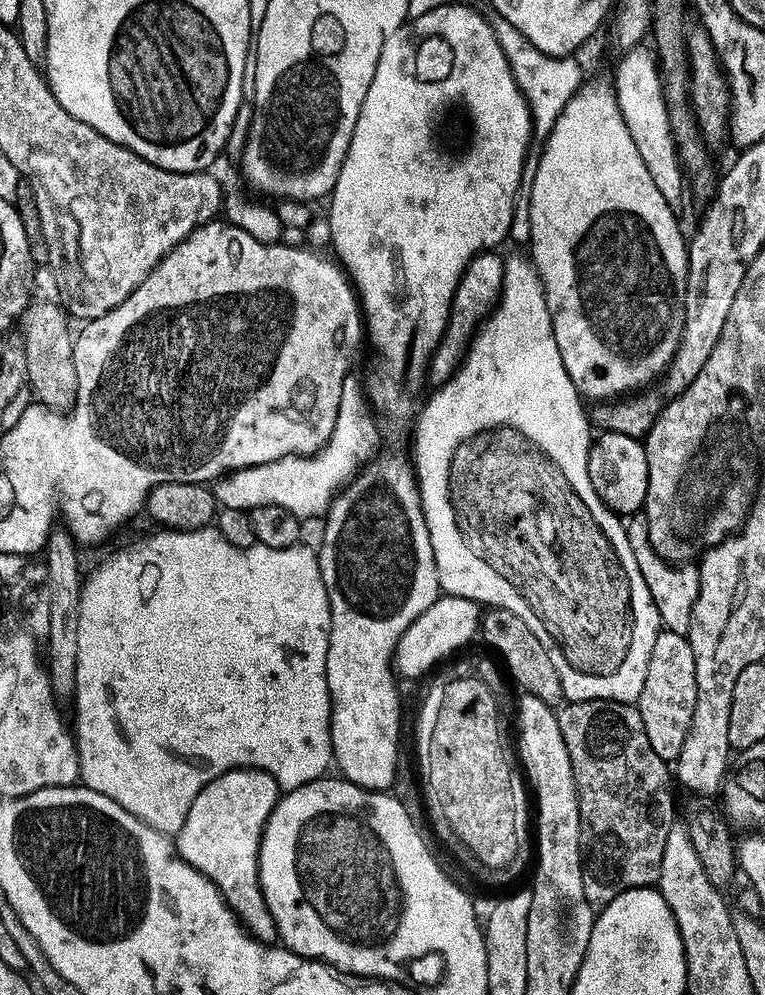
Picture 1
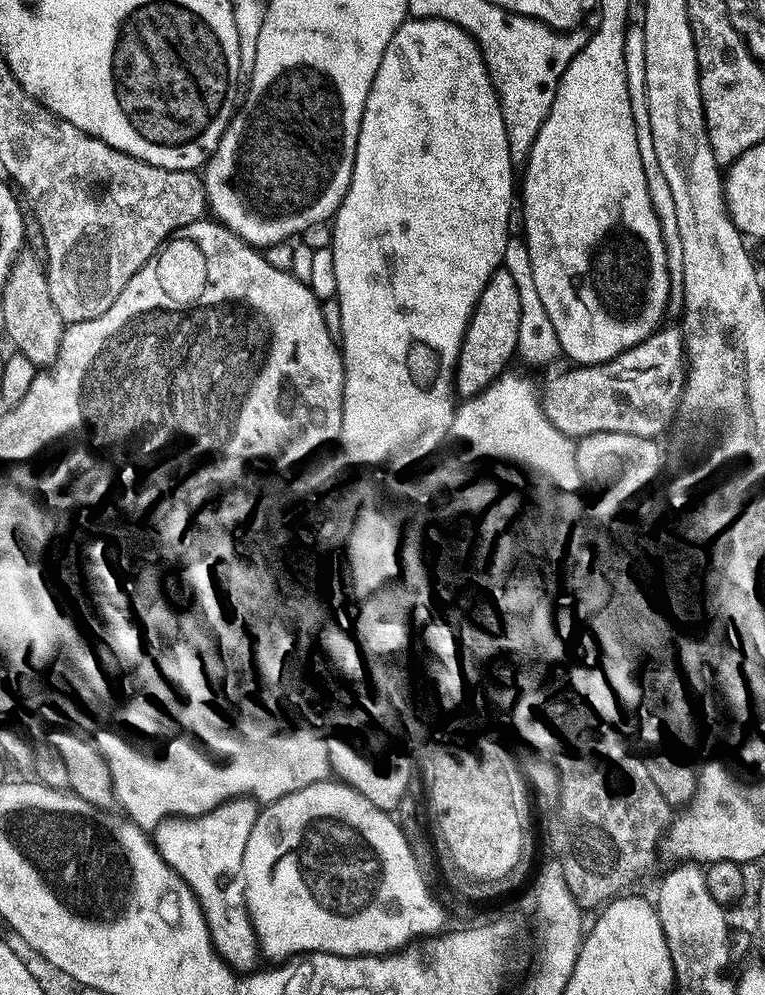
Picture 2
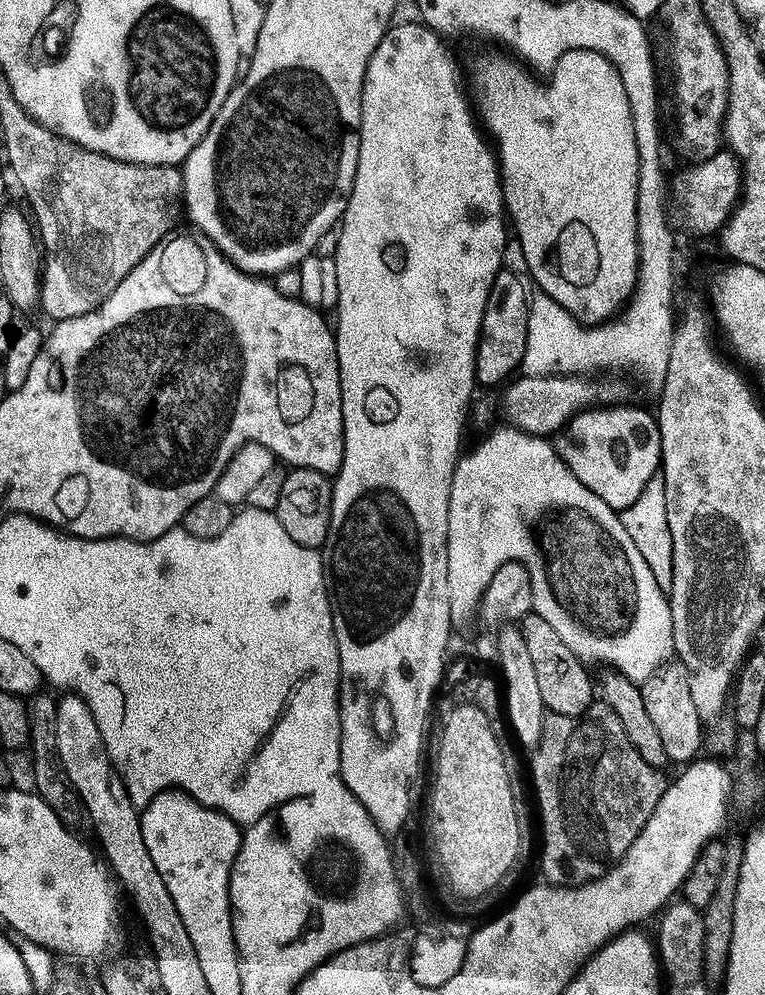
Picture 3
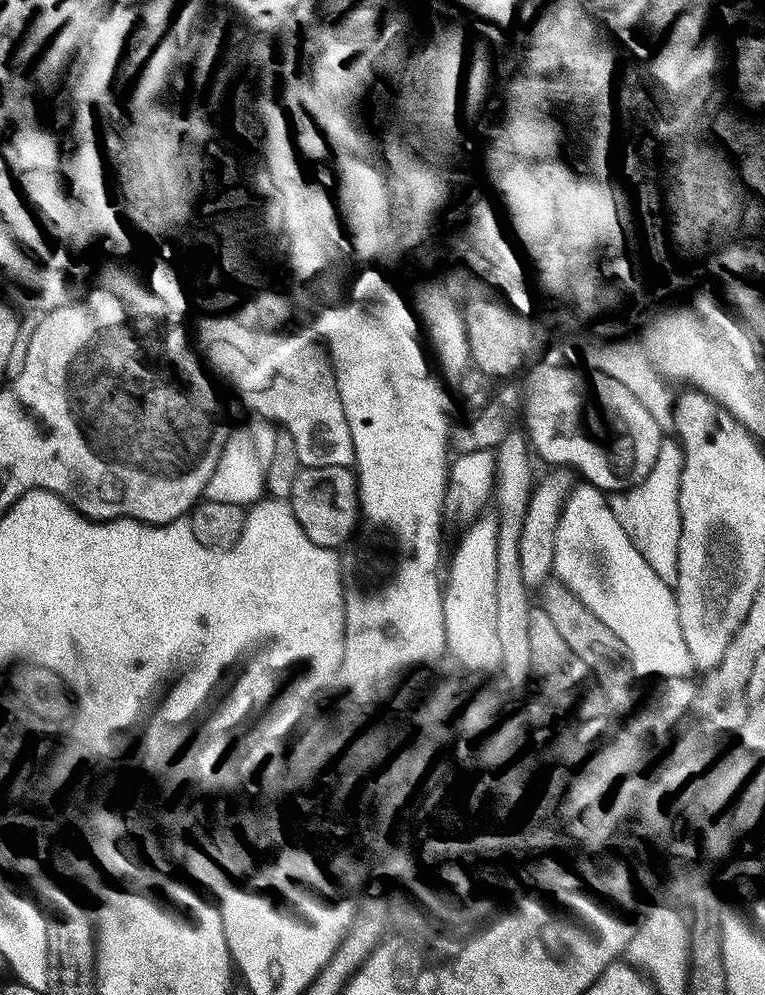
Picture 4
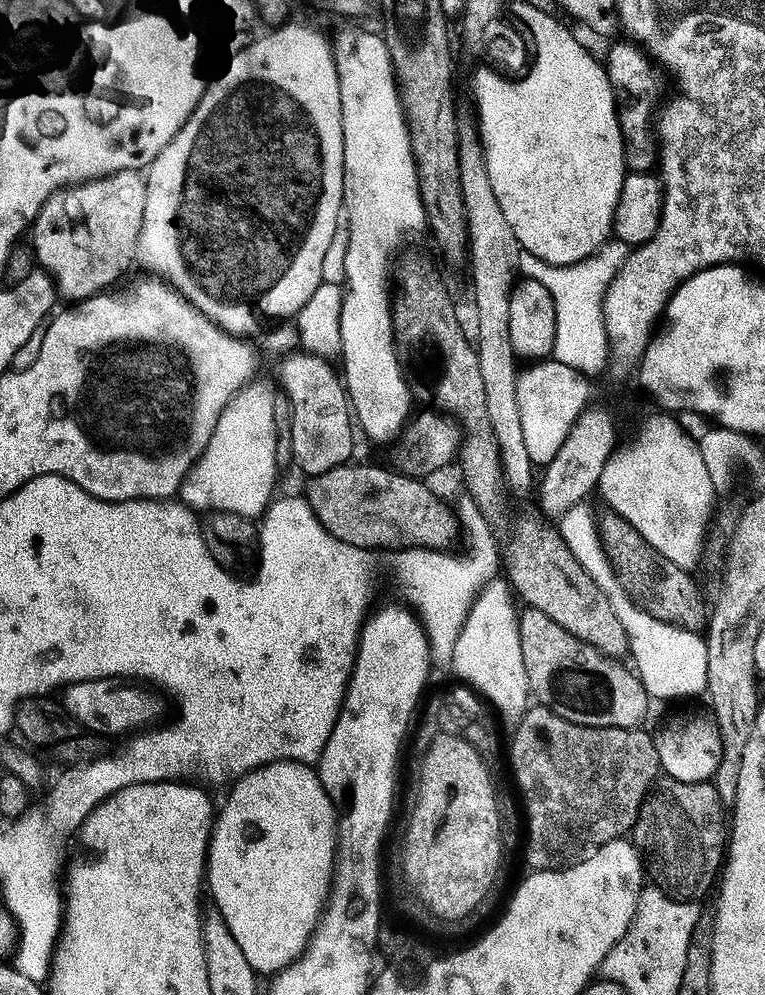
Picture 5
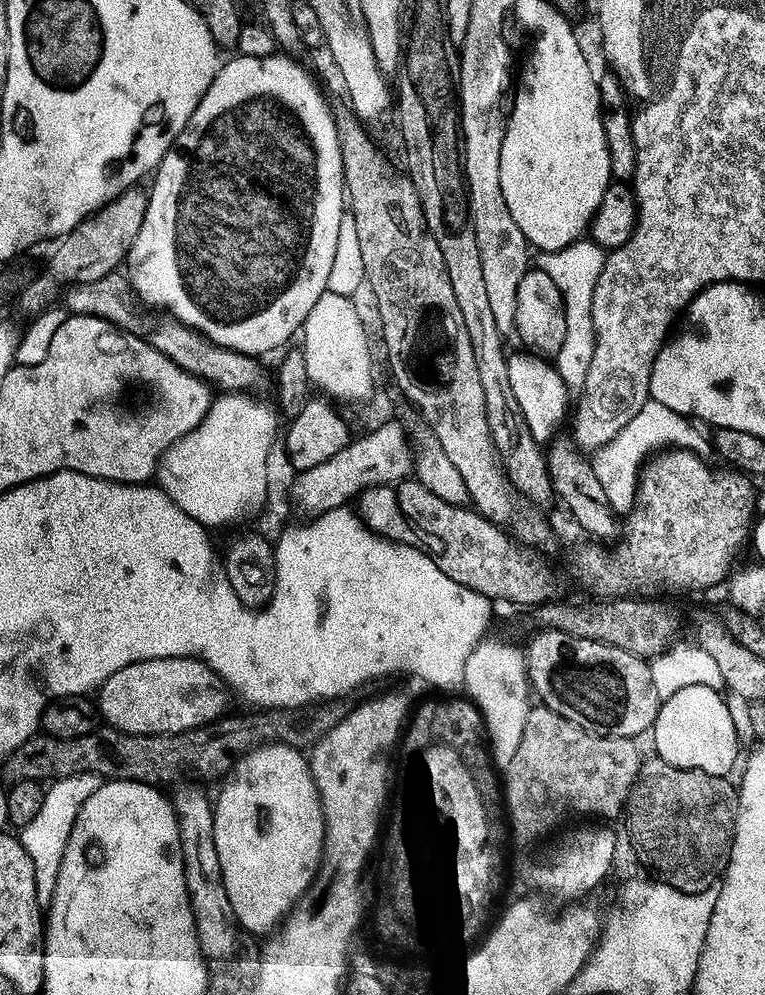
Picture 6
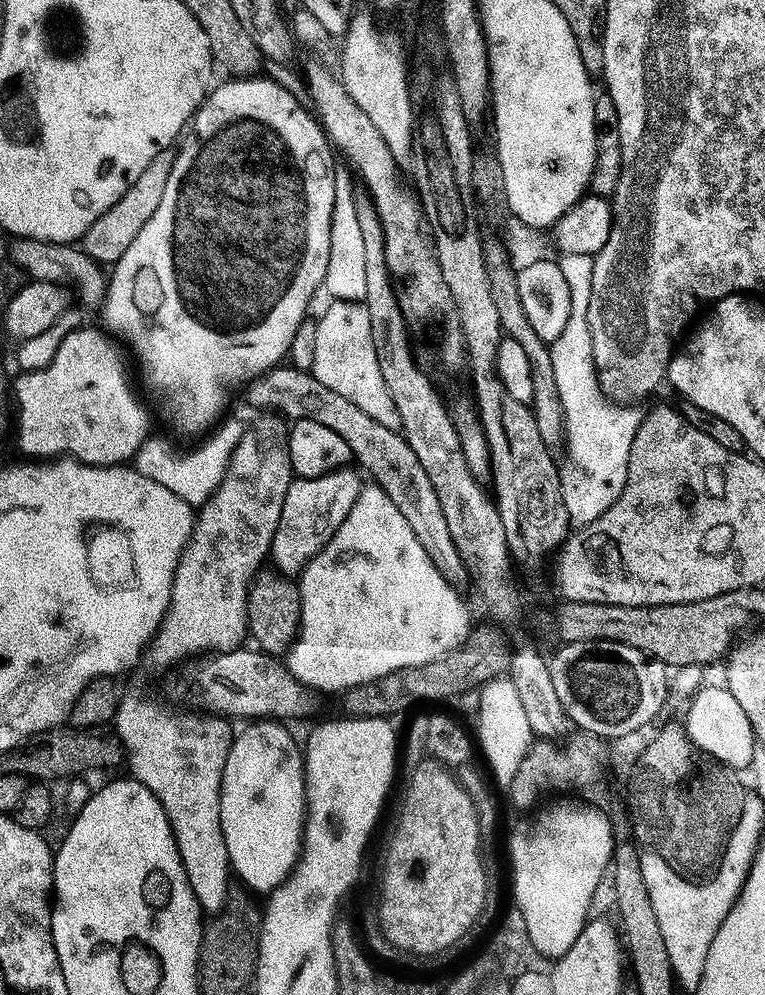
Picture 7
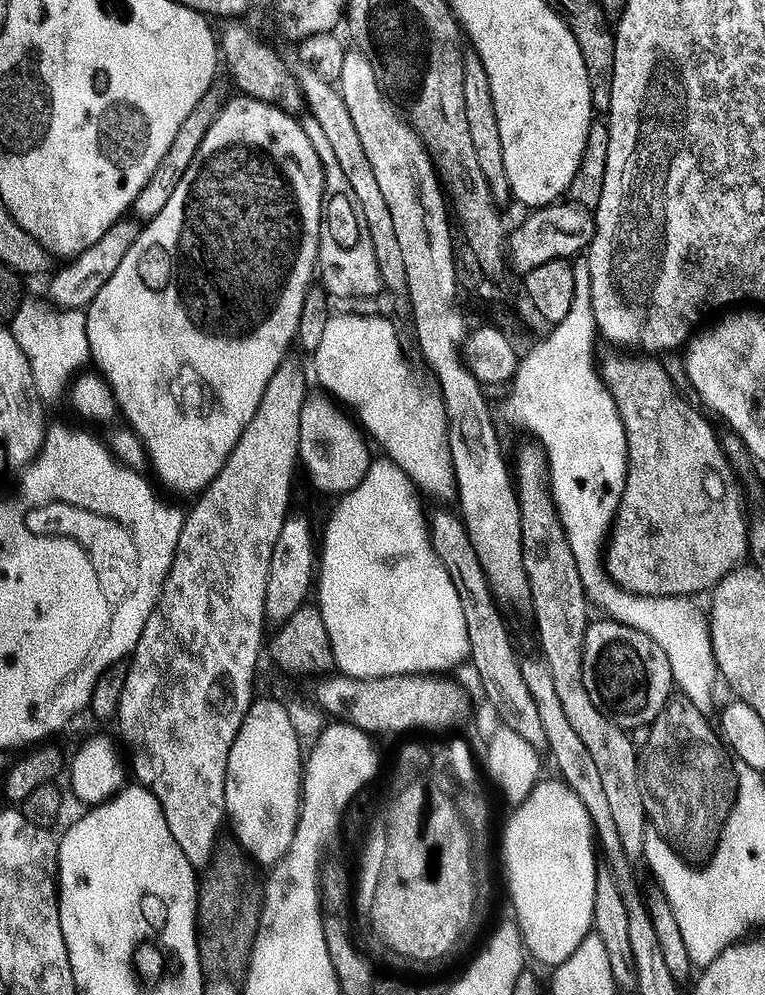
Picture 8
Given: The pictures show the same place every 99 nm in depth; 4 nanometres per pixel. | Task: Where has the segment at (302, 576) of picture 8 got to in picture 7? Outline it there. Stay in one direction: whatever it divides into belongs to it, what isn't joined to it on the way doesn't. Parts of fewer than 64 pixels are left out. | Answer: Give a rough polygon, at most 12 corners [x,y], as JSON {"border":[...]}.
{"border":[[355,467],[293,479],[272,539],[275,571],[299,577],[346,522]]}

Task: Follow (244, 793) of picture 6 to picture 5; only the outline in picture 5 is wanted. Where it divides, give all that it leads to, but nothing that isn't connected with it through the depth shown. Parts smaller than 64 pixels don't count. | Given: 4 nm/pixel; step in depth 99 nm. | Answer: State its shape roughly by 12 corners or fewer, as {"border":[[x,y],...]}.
{"border":[[317,769],[239,777],[206,888],[261,977],[327,905],[338,808]]}

